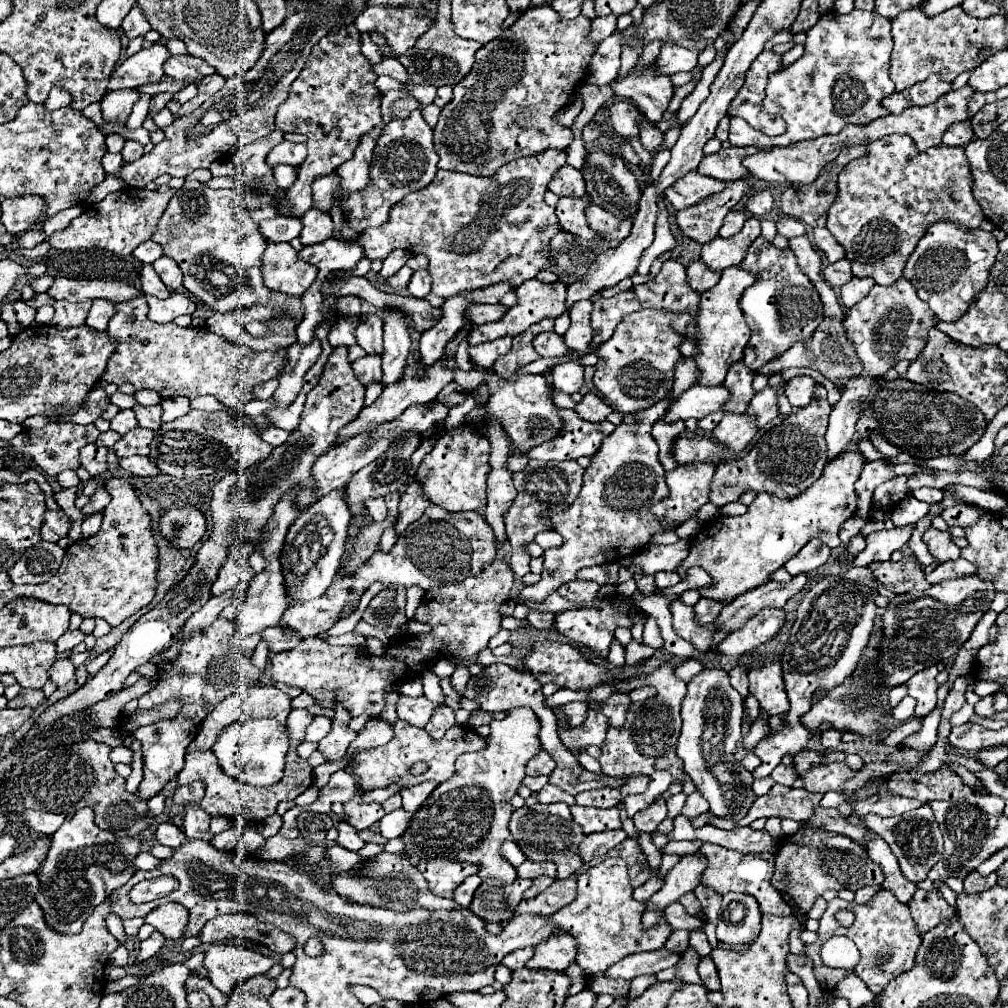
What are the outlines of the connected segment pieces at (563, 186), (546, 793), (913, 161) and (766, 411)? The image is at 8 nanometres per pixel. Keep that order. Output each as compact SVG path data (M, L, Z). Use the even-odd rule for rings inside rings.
M563 166L551 180L549 190L557 196L571 196L571 198L581 198L585 194L585 182L579 170L571 166Z
M547 784L545 788L539 790L539 802L541 804L551 804L551 802L565 802L567 806L573 806L575 804L575 798L567 792L563 792L561 788L553 786L553 784Z
M891 134L867 144L867 156L851 160L843 168L837 188L837 196L827 212L827 228L845 248L853 274L859 278L871 276L883 286L889 286L901 278L909 254L933 222L953 222L963 230L977 230L985 218L971 192L971 170L963 148L935 146L919 152L913 140L903 134Z
M767 386L765 390L761 390L753 396L753 400L749 402L747 412L753 414L757 418L757 426L763 428L775 416L779 416L779 404L777 402L779 402L779 390Z

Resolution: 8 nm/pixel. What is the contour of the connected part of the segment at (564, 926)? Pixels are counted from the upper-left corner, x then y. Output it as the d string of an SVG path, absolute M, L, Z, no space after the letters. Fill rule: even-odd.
M605 858L601 864L585 870L577 878L577 898L549 916L553 926L561 932L569 932L577 940L577 962L585 974L605 972L609 964L643 950L657 950L665 944L671 928L665 918L661 924L641 930L641 914L645 912L643 902L631 898L633 888L627 882L627 862L623 858Z

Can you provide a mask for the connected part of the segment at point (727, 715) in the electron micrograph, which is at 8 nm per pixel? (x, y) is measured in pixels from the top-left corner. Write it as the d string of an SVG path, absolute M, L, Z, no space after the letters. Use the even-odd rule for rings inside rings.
M705 666L705 670L687 684L681 718L683 728L677 742L677 756L683 760L685 772L691 776L695 788L709 800L709 808L715 816L733 822L741 820L755 800L751 792L753 776L733 756L741 736L743 698L729 684L729 676L721 666ZM705 736L709 736L709 740L705 740Z

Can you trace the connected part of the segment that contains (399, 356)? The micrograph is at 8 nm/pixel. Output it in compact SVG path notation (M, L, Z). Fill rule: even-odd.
M383 310L385 322L385 352L383 352L383 384L397 382L411 352L409 322L401 310Z

